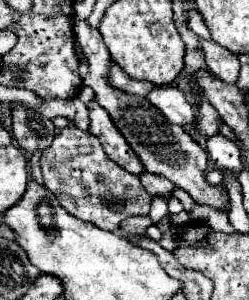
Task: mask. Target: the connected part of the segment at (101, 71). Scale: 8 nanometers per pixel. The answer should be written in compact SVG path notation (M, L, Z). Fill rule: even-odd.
M75 18L73 32L75 32L75 40L81 46L83 54L87 56L87 64L89 64L89 76L85 78L85 84L93 88L97 102L111 114L111 120L115 122L119 132L125 136L129 146L135 150L135 154L139 156L143 166L147 170L151 170L153 174L165 176L171 182L175 182L175 186L189 192L195 202L229 210L229 196L225 194L225 190L221 190L219 186L211 186L205 180L207 152L181 126L167 122L163 118L163 114L159 114L159 110L147 98L125 94L109 84L107 74L109 74L109 68L113 62L111 62L111 54L109 54L107 46L103 44L97 28L91 28L87 24L87 20Z

